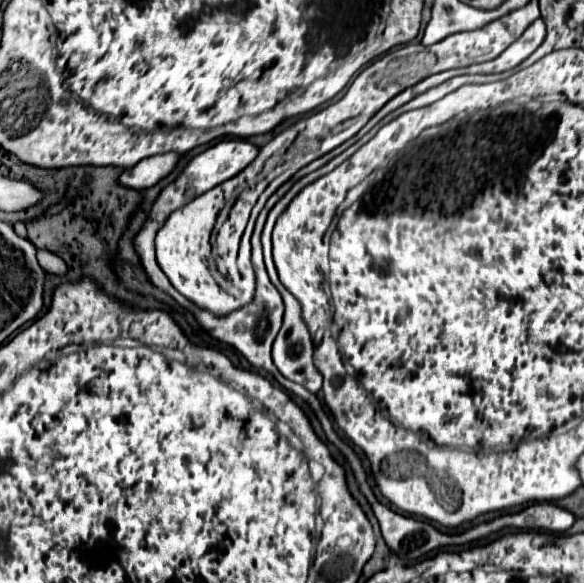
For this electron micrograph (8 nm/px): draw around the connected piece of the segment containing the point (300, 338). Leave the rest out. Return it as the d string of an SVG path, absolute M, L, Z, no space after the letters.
M285 312L283 326L273 342L273 362L285 378L307 386L315 394L321 390L323 376L313 364L313 348L301 312Z

